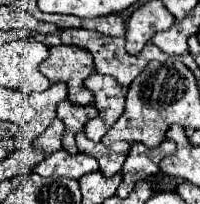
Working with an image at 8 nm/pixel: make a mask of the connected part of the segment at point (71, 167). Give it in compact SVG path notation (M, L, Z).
M59 149L51 153L45 161L35 165L35 173L43 177L69 177L69 179L81 179L85 173L99 171L99 163L95 157L77 153L69 155L65 149Z

